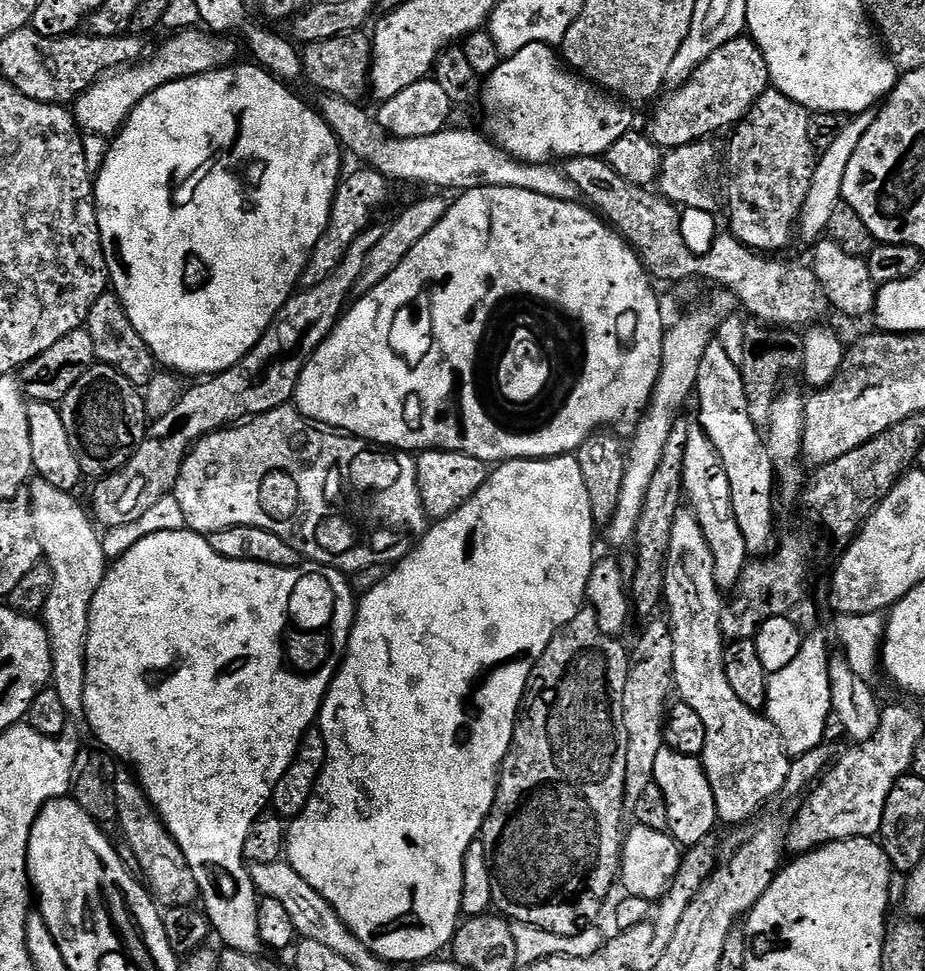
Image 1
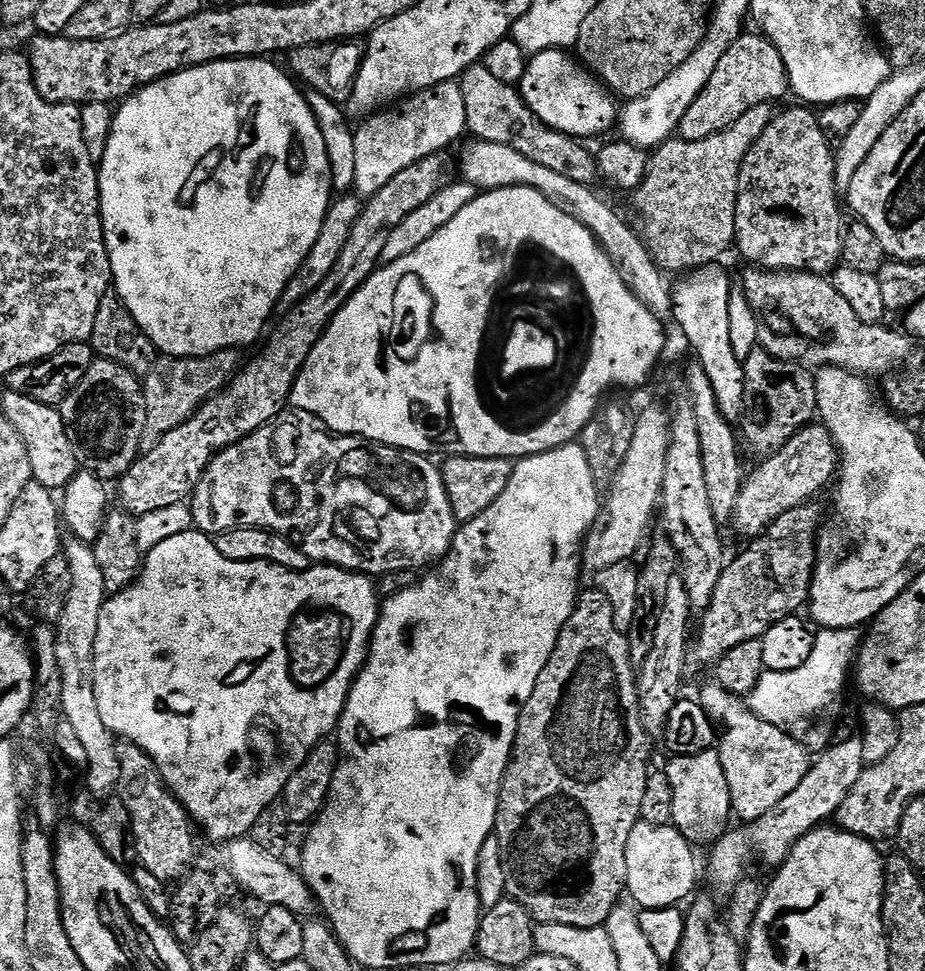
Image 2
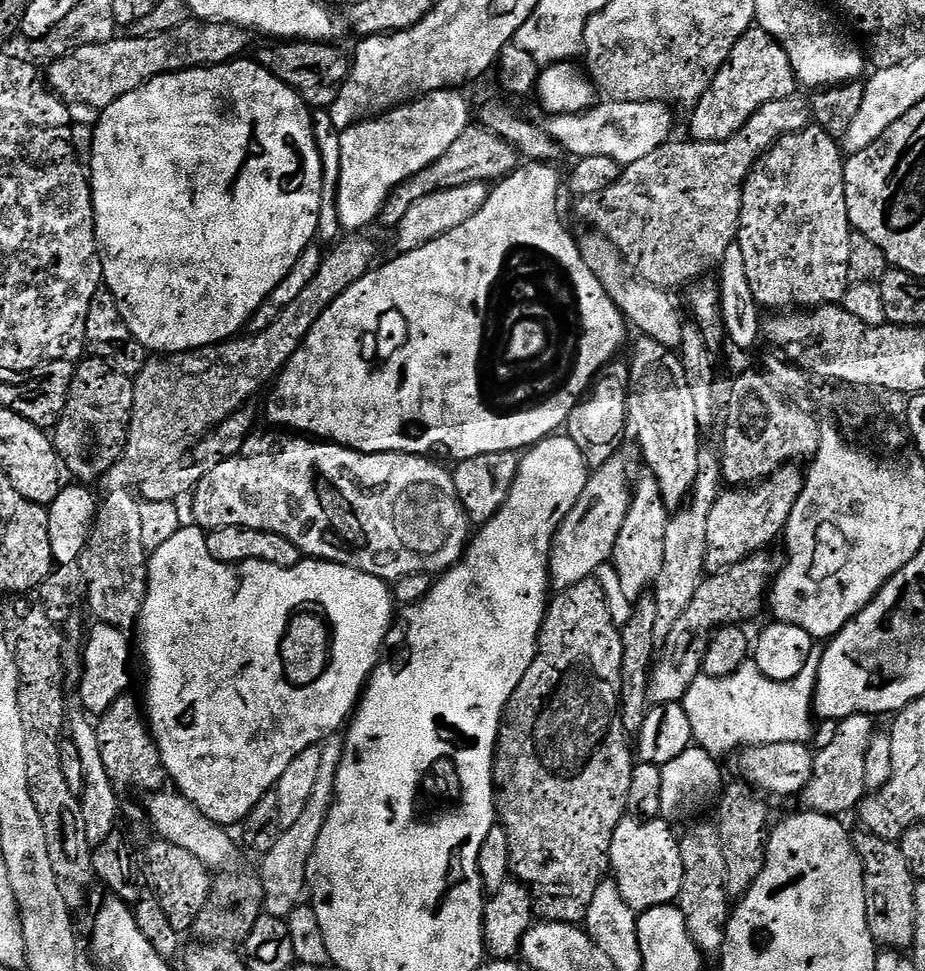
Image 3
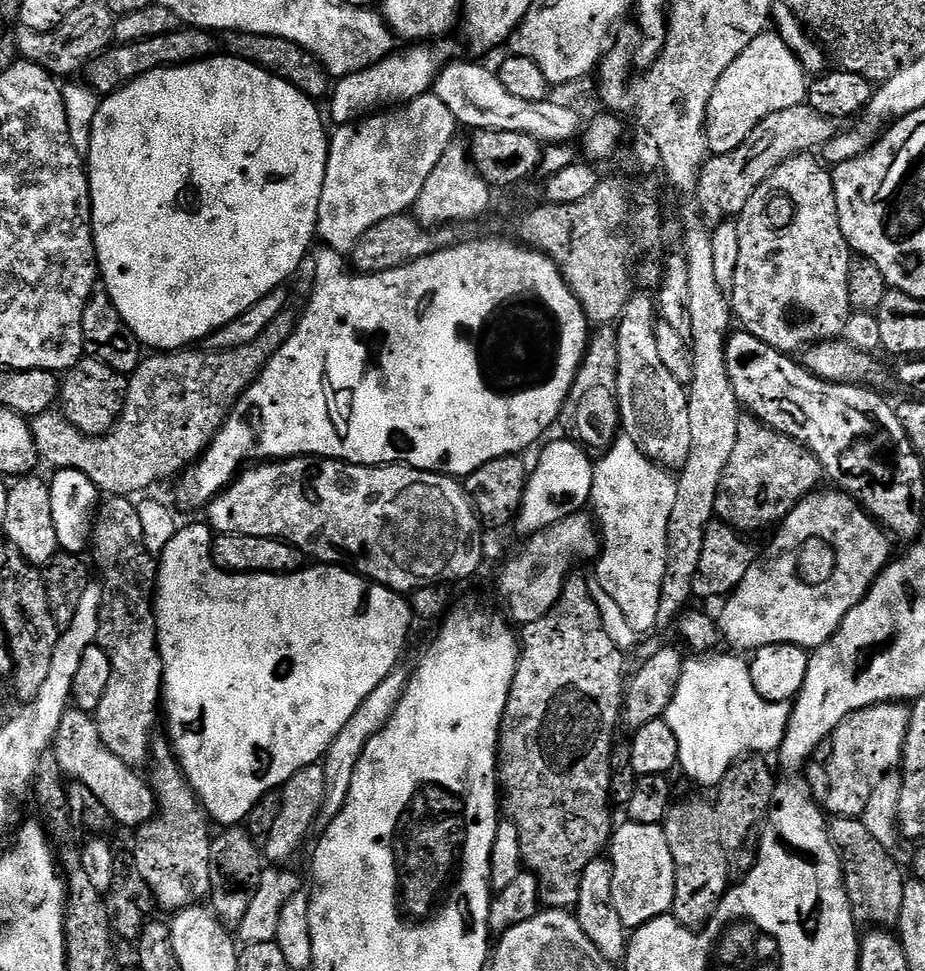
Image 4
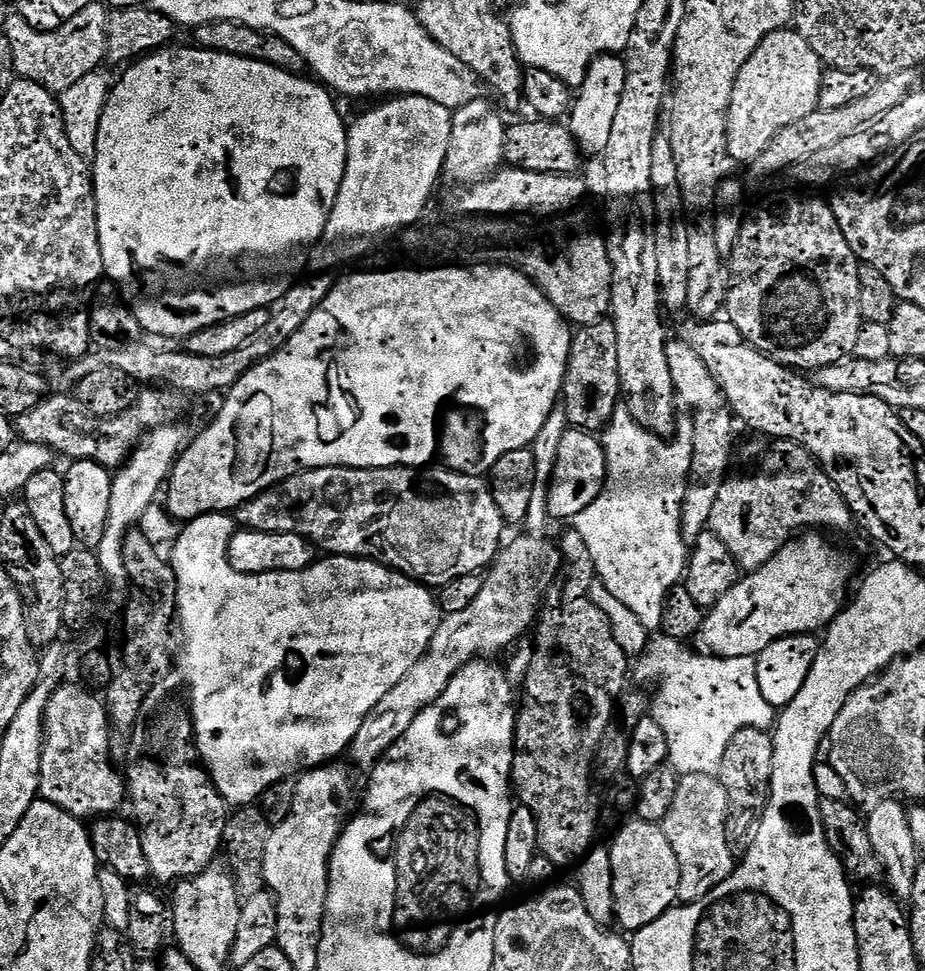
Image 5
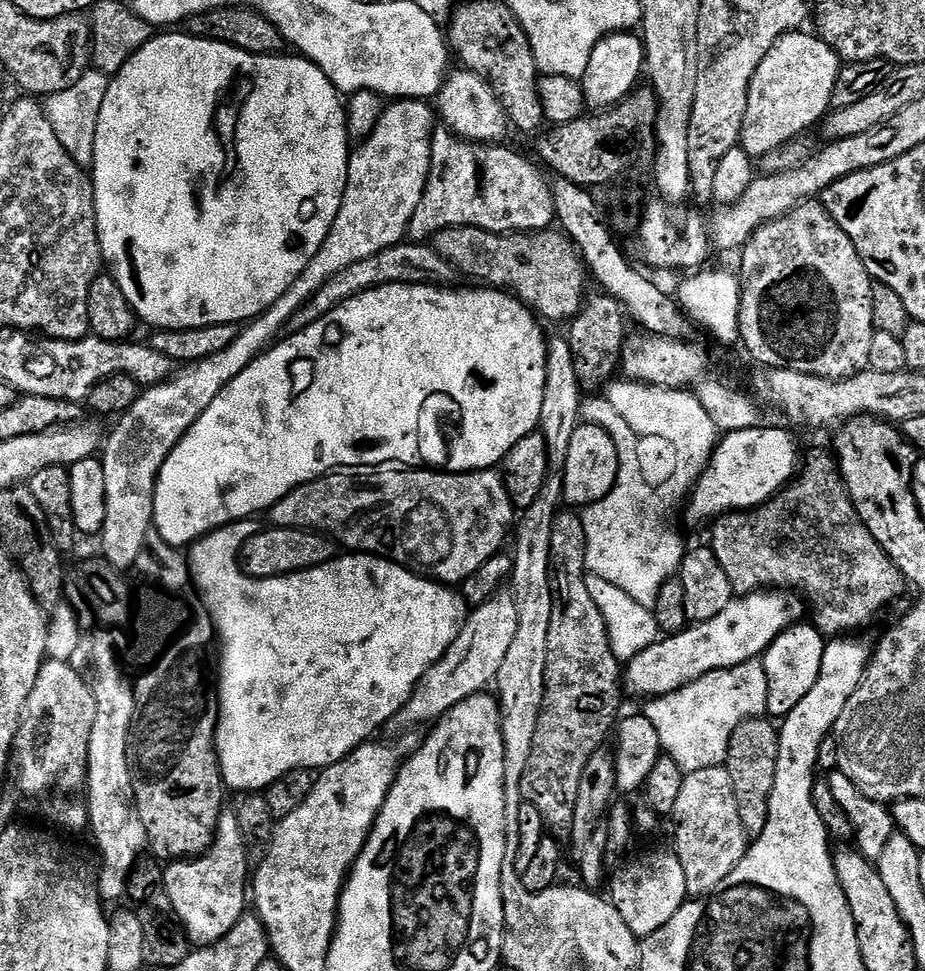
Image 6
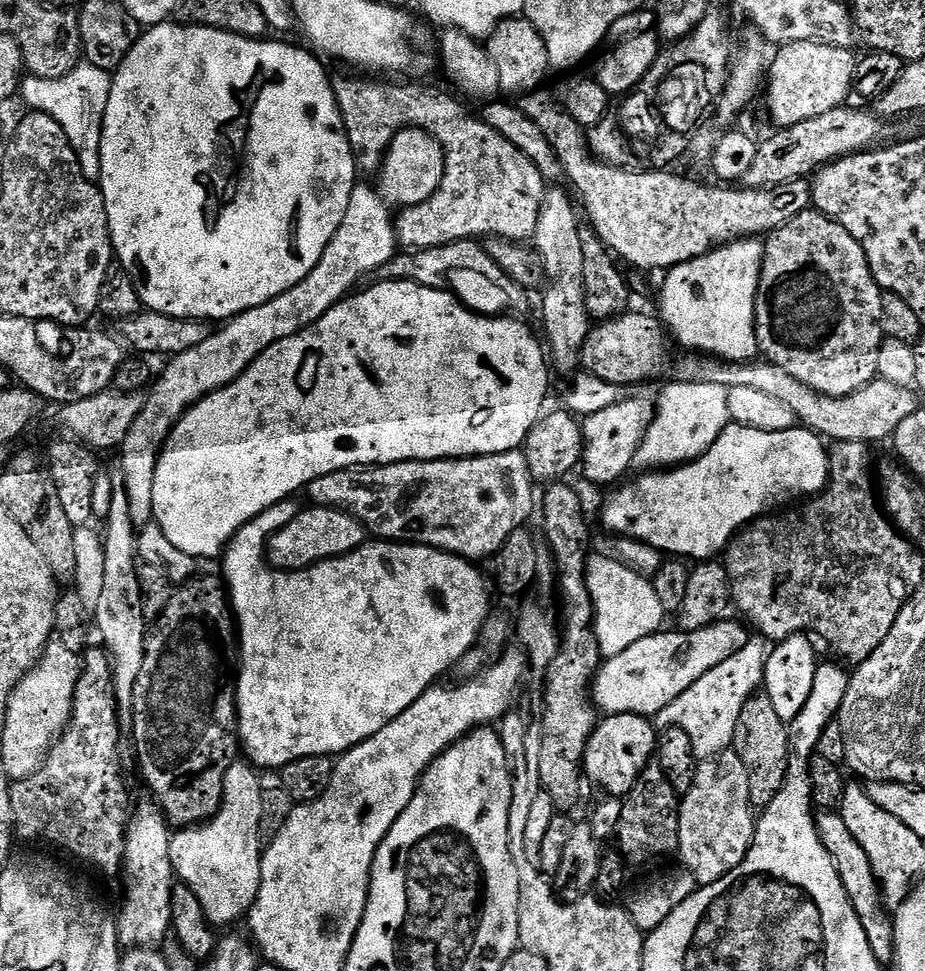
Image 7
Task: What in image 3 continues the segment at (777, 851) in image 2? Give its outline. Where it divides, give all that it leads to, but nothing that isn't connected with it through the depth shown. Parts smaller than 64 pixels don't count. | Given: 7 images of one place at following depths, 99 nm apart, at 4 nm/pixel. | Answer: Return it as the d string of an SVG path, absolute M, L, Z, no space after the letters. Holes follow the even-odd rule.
M851 716L835 725L836 737L814 756L814 767L810 782L805 786L803 807L823 816L839 817L839 812L848 812L857 807L866 796L866 758L867 750L874 739L873 717Z

